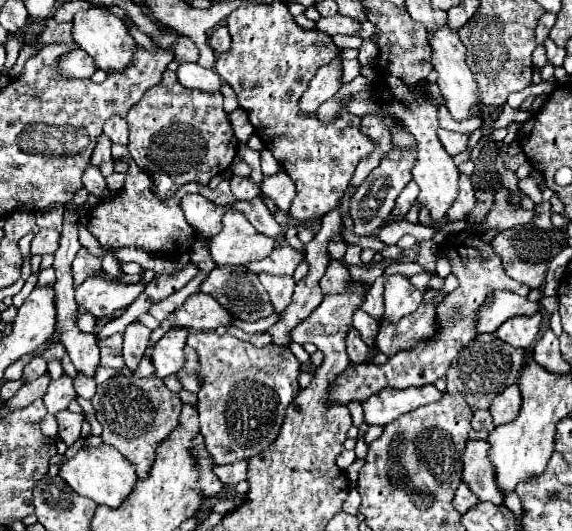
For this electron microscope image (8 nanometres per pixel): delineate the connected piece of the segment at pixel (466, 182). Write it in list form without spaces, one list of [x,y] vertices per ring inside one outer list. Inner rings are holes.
[[[461,175],[459,177],[459,189],[461,189],[461,193],[459,193],[457,201],[447,211],[447,221],[465,221],[467,215],[469,215],[469,211],[473,209],[473,203],[477,201],[475,199],[475,187],[473,187],[471,177]]]

